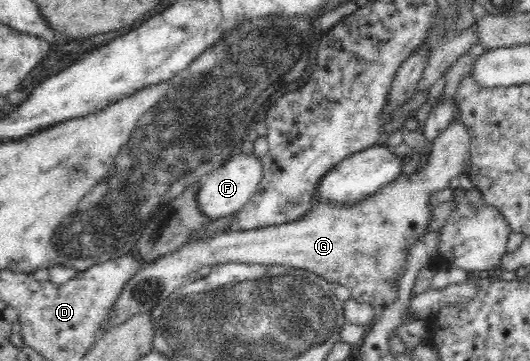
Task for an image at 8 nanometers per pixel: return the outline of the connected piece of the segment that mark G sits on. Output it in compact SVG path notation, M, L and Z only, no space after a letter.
M459 118L451 120L429 146L425 162L409 178L396 178L368 199L351 206L337 207L325 201L311 208L296 221L263 228L227 231L187 242L157 260L144 263L121 288L101 335L119 326L133 315L151 311L175 288L188 282L187 276L201 266L226 262L260 265L281 265L309 270L332 284L339 282L350 290L350 298L369 303L372 307L391 304L398 295L397 278L404 274L405 260L415 240L427 233L432 208L427 205L429 194L449 187L450 180L463 174L469 166L470 134Z

